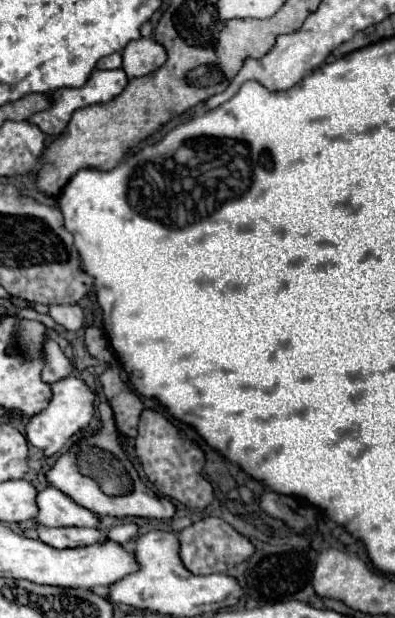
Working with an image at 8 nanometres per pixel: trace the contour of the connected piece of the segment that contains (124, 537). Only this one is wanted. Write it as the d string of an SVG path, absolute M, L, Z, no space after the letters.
M121 524L121 526L109 528L107 534L105 534L105 540L117 542L117 544L127 544L135 536L137 536L137 526L135 524Z

